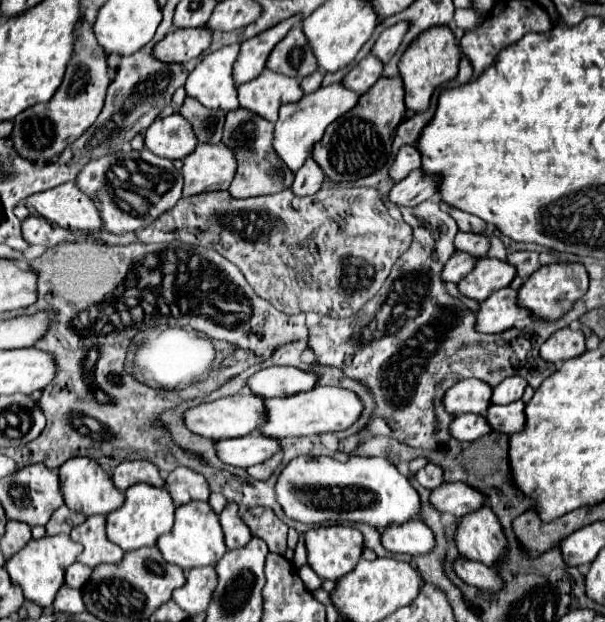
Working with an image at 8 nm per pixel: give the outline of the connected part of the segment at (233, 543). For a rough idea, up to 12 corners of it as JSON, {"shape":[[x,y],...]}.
{"shape":[[237,503],[219,515],[227,549],[251,541],[249,527],[237,515]]}

